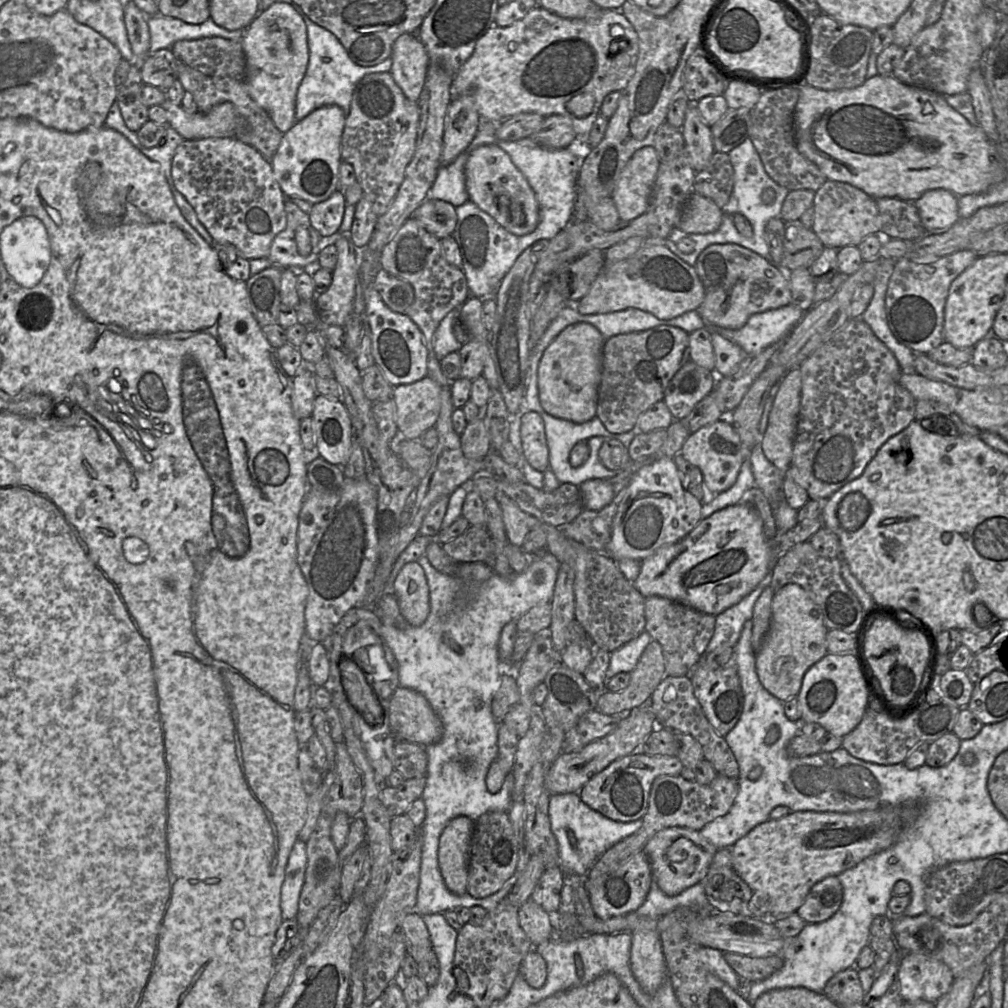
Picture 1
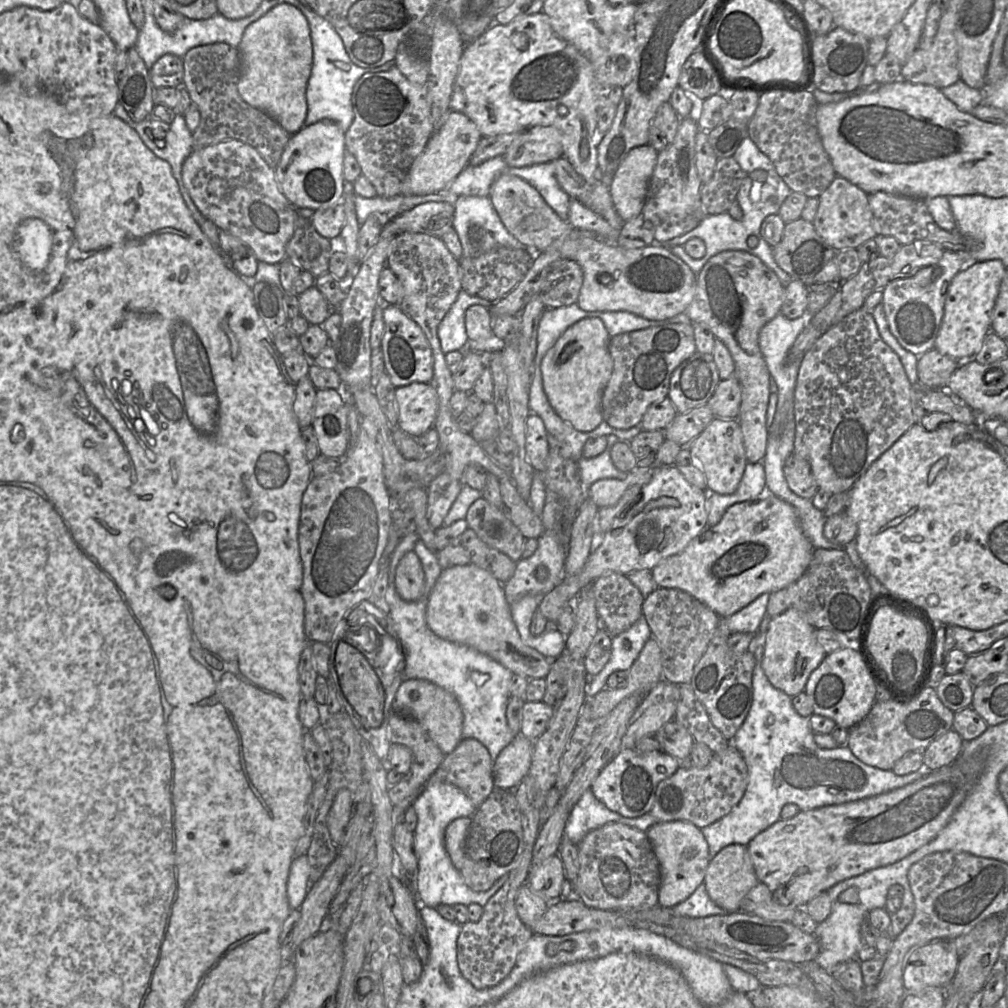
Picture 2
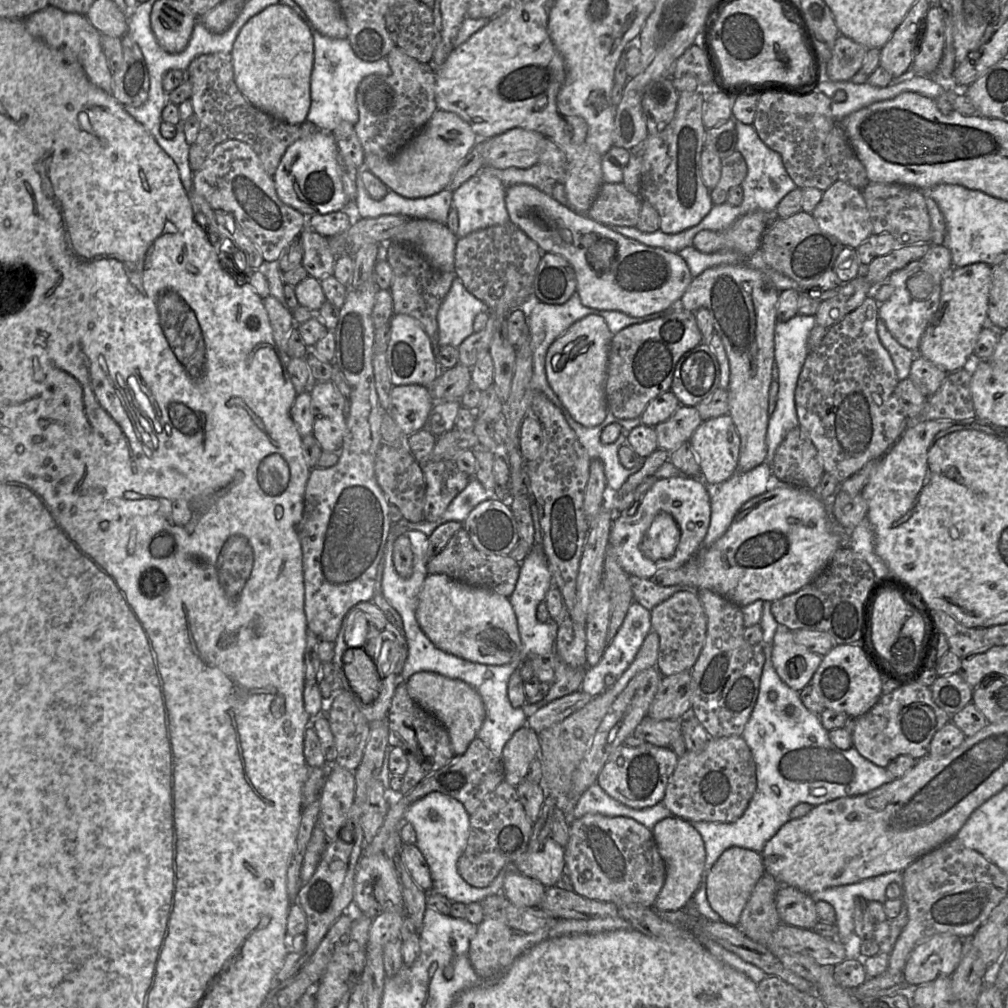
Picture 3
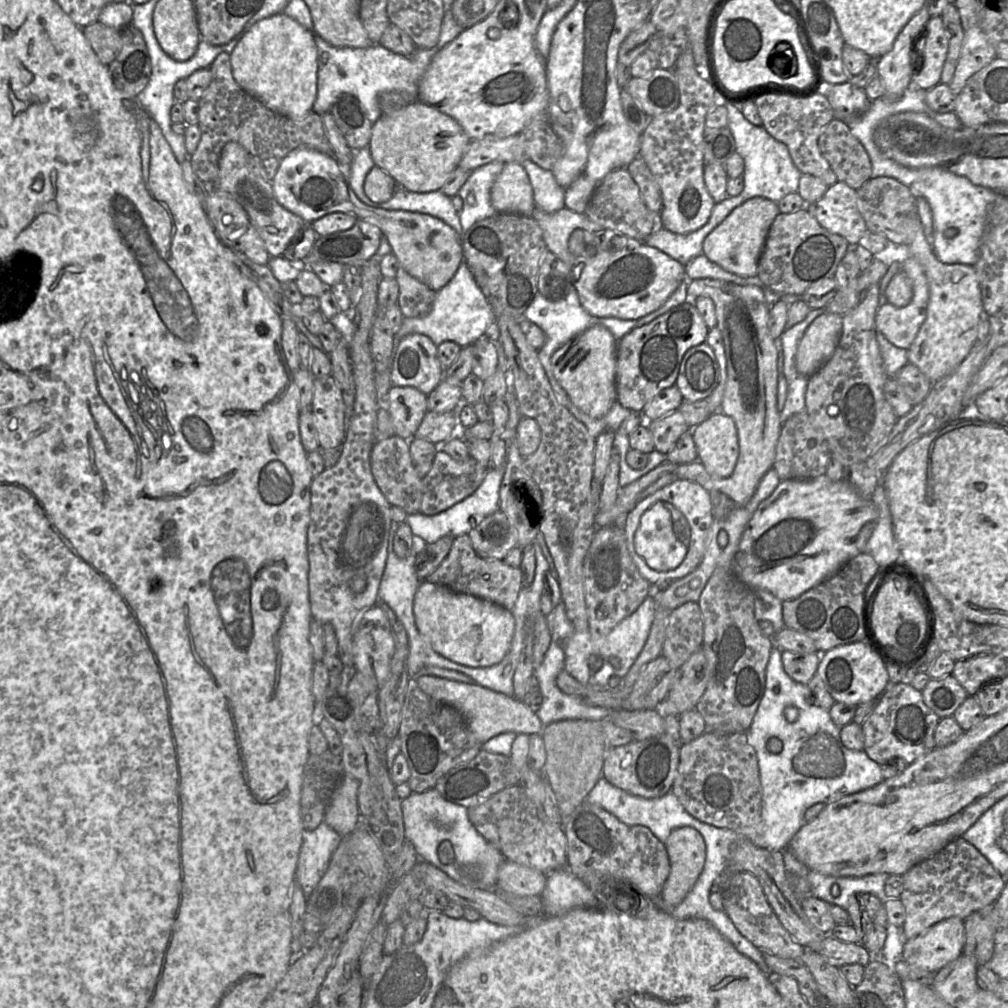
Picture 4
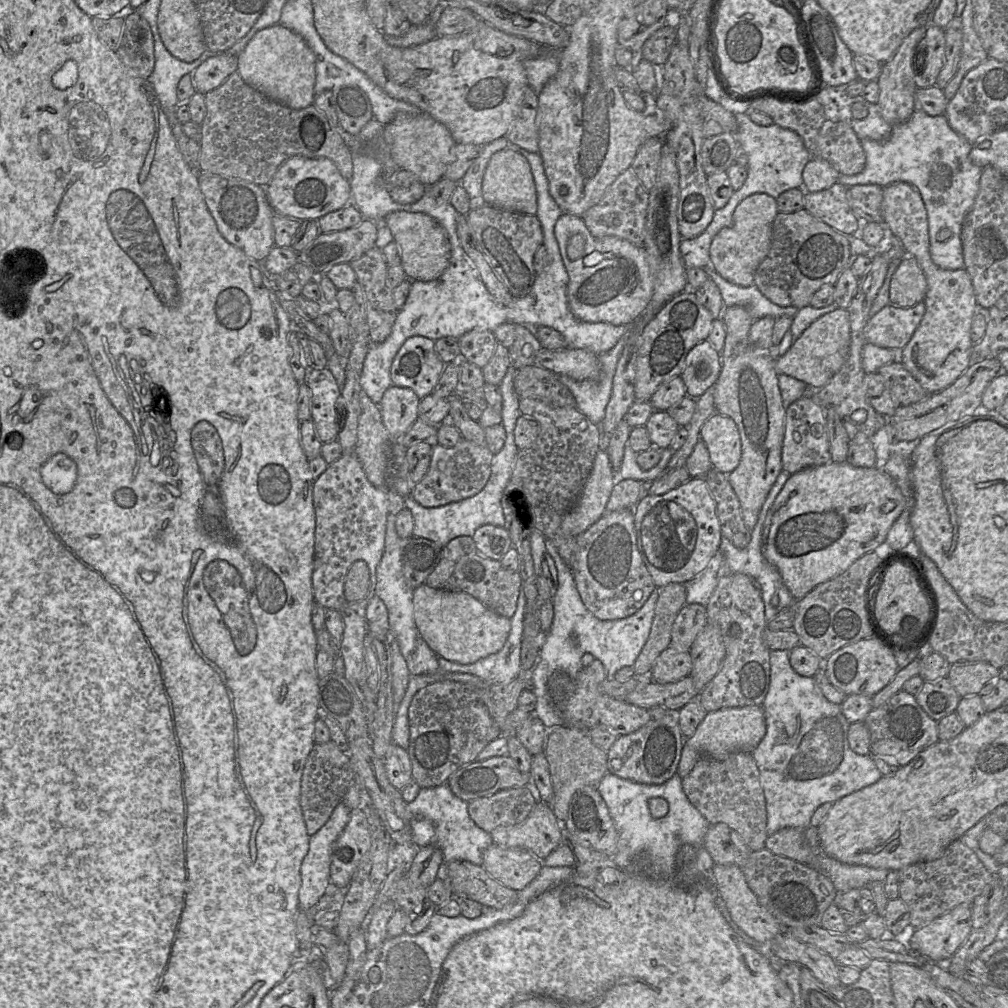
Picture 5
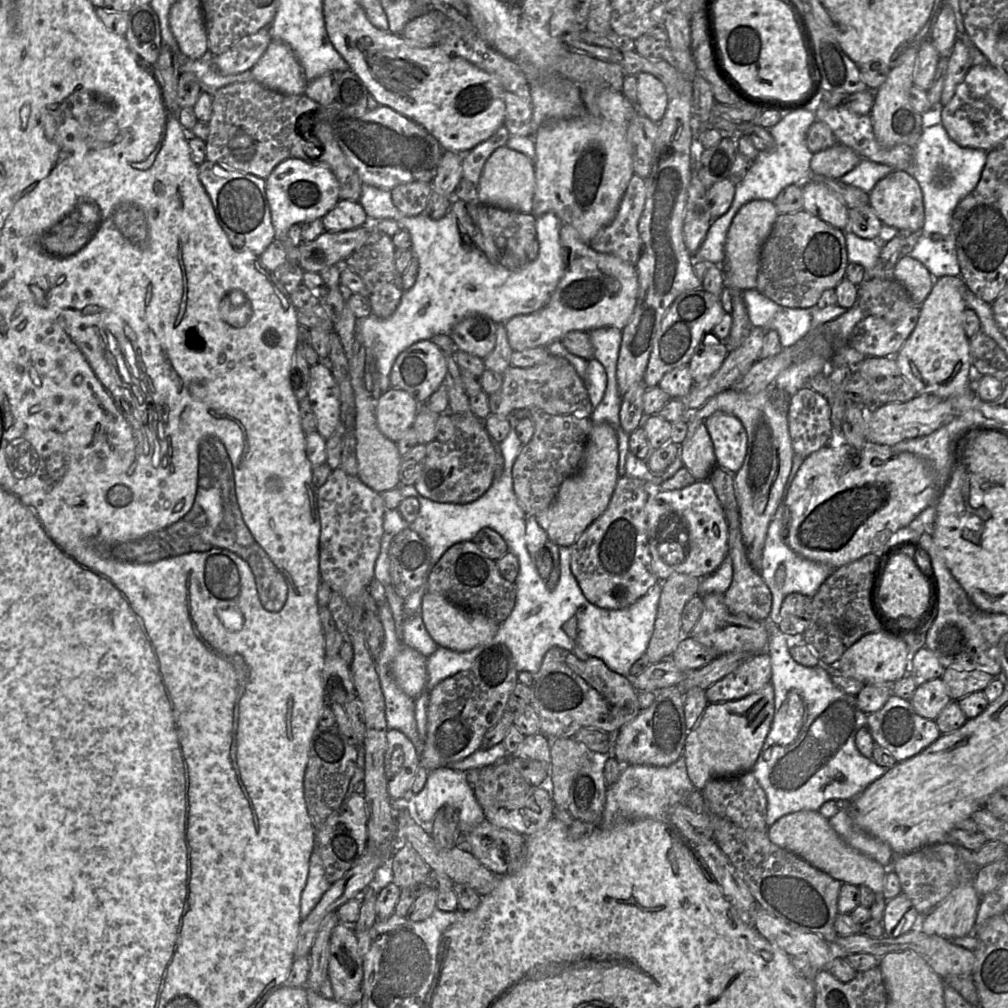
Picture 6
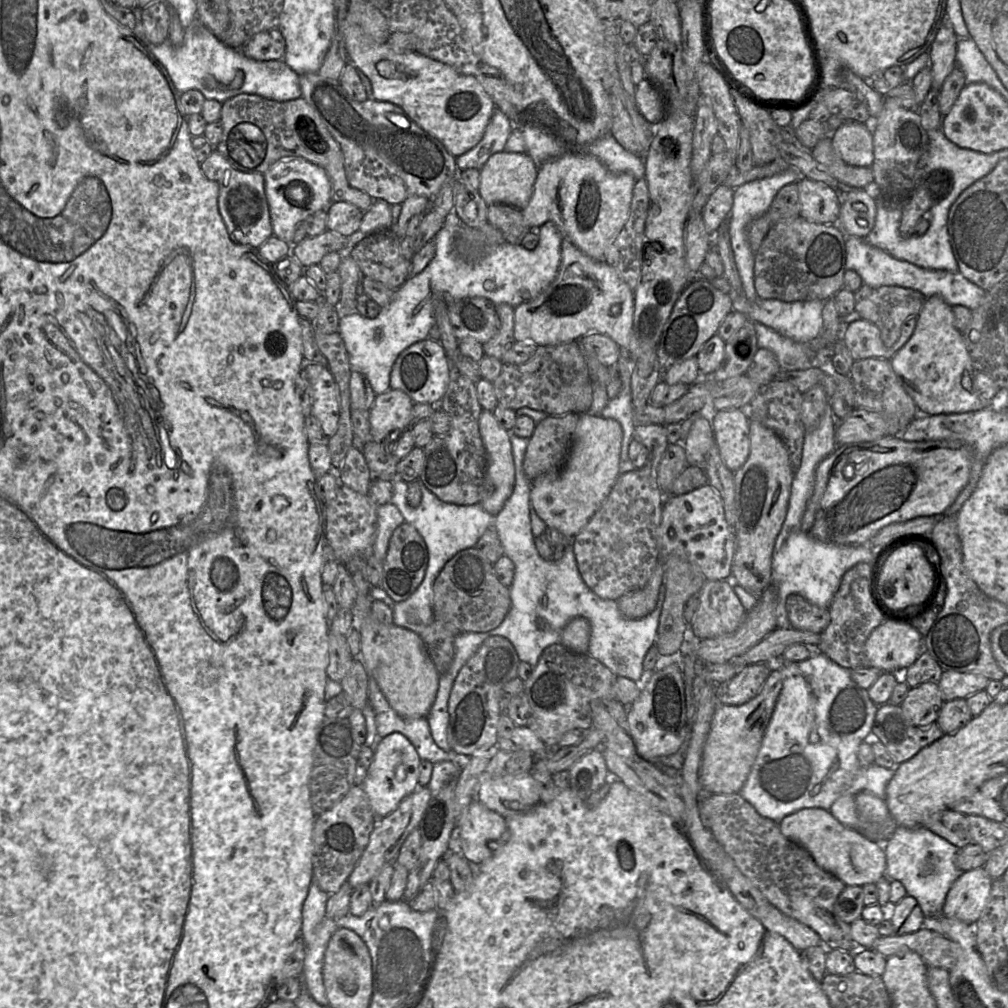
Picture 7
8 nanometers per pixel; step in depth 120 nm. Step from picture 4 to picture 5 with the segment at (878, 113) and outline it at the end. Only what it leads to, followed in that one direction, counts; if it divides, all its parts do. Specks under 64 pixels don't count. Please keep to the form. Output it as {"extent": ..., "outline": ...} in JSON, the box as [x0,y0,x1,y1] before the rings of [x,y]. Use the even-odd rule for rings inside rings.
{"extent":[839,109,983,270],"outline":[[[915,109],[910,119],[892,126],[890,137],[885,141],[860,140],[866,155],[864,170],[856,175],[841,175],[839,182],[847,188],[856,185],[875,184],[885,187],[896,182],[905,182],[916,188],[927,212],[930,256],[934,264],[944,270],[965,268],[961,242],[962,225],[965,216],[972,208],[980,189],[983,168],[973,164],[969,158],[972,144],[956,133],[945,115],[929,116],[921,109]],[[942,228],[949,228],[952,236],[946,242],[939,242],[937,234]]]}

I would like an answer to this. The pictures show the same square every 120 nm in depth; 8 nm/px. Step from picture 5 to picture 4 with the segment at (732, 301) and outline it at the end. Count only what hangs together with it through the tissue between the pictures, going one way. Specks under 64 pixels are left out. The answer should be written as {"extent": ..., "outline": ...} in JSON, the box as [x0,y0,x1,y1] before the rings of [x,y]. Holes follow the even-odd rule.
{"extent":[685,254,765,288],"outline":[[[704,254],[691,260],[685,266],[685,270],[688,280],[710,278],[732,282],[739,285],[756,285],[761,288],[765,287],[760,279],[741,277],[727,272],[719,265],[710,261]]]}

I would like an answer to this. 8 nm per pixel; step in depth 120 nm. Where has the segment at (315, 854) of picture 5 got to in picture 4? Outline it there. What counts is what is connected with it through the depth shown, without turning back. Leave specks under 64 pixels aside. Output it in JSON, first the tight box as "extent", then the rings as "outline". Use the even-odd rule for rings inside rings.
{"extent":[295,821,343,897],"outline":[[[324,821],[317,828],[304,833],[295,881],[300,884],[306,897],[327,871],[330,859],[343,838]]]}

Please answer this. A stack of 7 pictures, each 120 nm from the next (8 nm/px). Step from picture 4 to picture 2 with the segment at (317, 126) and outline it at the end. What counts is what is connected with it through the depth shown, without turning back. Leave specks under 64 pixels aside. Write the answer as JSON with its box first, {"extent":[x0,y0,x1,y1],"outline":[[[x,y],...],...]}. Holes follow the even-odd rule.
{"extent":[182,42,292,169],"outline":[[[222,42],[196,46],[183,56],[182,61],[183,86],[200,111],[199,125],[192,133],[193,150],[200,150],[225,140],[240,140],[255,148],[269,167],[275,169],[292,134],[267,113],[249,105],[239,95],[238,47]]]}

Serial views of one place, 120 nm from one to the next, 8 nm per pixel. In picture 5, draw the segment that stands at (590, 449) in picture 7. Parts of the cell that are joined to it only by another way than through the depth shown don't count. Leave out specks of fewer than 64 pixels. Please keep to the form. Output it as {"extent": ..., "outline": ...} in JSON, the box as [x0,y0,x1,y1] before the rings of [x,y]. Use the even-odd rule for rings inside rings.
{"extent":[561,449,614,537],"outline":[[[599,449],[590,476],[572,509],[561,523],[564,534],[578,537],[606,513],[614,487],[614,470],[605,449]]]}

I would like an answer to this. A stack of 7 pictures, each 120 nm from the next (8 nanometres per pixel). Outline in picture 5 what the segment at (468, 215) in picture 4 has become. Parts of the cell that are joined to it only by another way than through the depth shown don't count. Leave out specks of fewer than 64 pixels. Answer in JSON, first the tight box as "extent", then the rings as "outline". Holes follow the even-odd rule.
{"extent":[460,136,508,210],"outline":[[[504,136],[483,145],[479,155],[460,181],[460,186],[465,189],[469,196],[470,210],[475,210],[486,205],[482,196],[482,182],[486,167],[491,157],[496,152],[506,149],[508,143],[508,139]]]}

